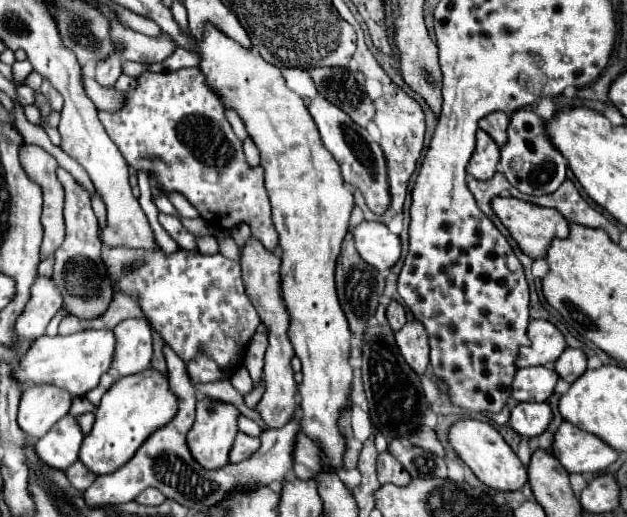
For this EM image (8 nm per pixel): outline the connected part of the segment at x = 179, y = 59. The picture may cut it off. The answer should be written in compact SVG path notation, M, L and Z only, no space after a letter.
M178 47L168 59L164 59L162 63L156 63L150 67L150 71L176 71L176 69L182 69L182 67L198 67L200 57L188 49L182 49Z

